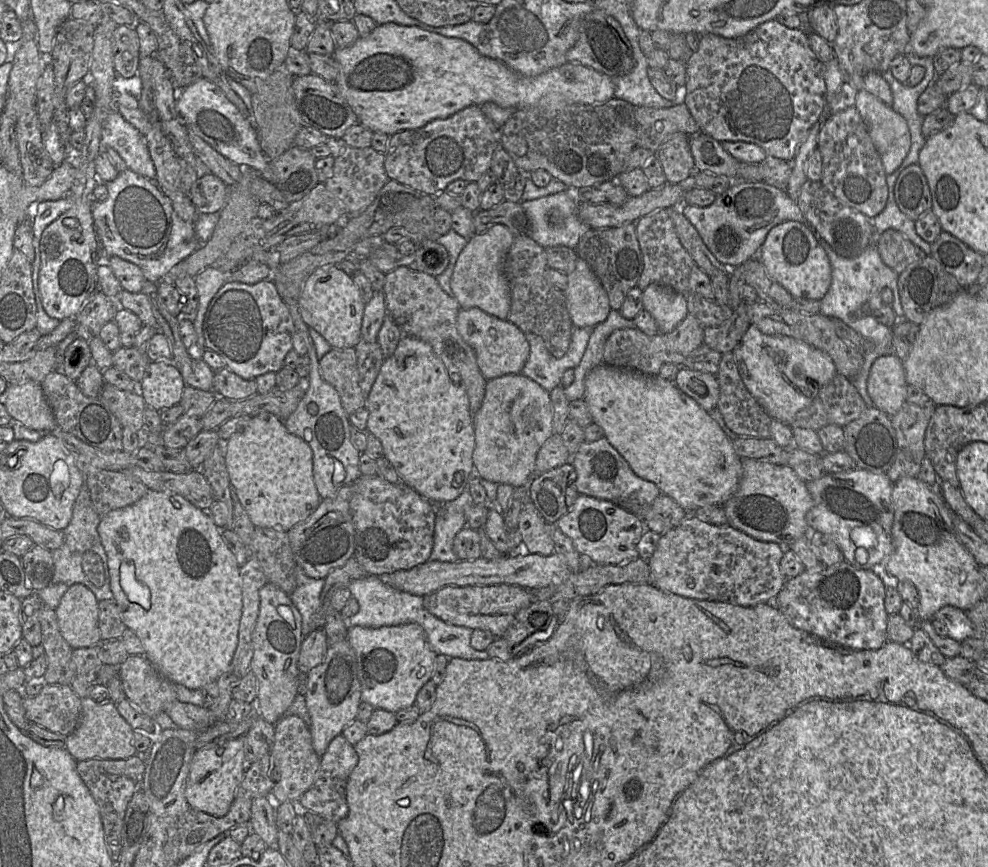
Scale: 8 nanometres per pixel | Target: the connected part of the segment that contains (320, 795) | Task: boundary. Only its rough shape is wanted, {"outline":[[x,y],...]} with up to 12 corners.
{"outline":[[342,735],[320,757],[301,811],[335,824],[349,810],[346,786],[357,763]]}

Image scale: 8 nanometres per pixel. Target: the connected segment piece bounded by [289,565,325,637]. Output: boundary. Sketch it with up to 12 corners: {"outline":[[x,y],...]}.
{"outline":[[298,565],[289,597],[301,615],[301,632],[311,632],[325,580],[307,576]]}

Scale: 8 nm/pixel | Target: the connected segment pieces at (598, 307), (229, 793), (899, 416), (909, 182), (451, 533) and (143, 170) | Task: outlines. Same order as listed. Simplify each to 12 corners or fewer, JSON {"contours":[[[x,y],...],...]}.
{"contours":[[[582,258],[563,293],[574,327],[611,311],[606,290]],[[244,735],[198,750],[189,807],[225,816],[247,766]],[[905,402],[890,417],[896,453],[892,483],[918,477],[925,431],[936,405]],[[918,163],[900,173],[894,197],[914,221],[932,210],[930,186]],[[468,489],[438,509],[431,561],[456,562],[454,538],[474,504]],[[117,109],[101,122],[99,153],[118,153],[150,180],[155,166],[146,136]]]}

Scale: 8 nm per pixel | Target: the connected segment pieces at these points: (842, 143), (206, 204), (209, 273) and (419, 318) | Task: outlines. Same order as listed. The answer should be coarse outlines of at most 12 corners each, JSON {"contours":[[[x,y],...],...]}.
{"contours":[[[856,107],[830,115],[821,183],[869,218],[888,198],[881,156]],[[217,175],[189,190],[198,214],[220,212],[229,186]],[[215,265],[194,277],[198,307],[191,318],[197,336],[193,359],[206,350],[202,330],[209,302],[229,274]],[[385,274],[388,315],[429,343],[465,390],[473,422],[487,380],[436,277]]]}

